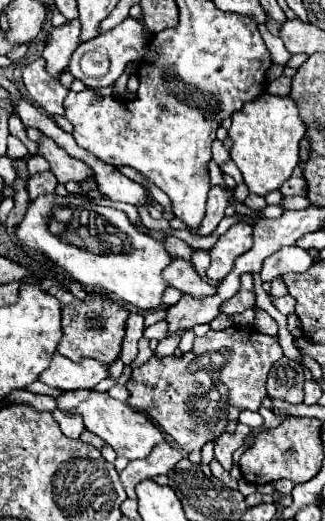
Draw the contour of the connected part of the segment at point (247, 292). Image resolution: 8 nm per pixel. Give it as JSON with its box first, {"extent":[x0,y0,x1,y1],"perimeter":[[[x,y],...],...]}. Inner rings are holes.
{"extent":[221,273,255,317],"perimeter":[[[249,273],[241,275],[241,287],[239,291],[229,299],[225,301],[225,305],[221,305],[221,311],[229,317],[237,315],[237,313],[243,313],[247,309],[253,309],[255,307],[255,293],[253,293],[253,279]]]}

